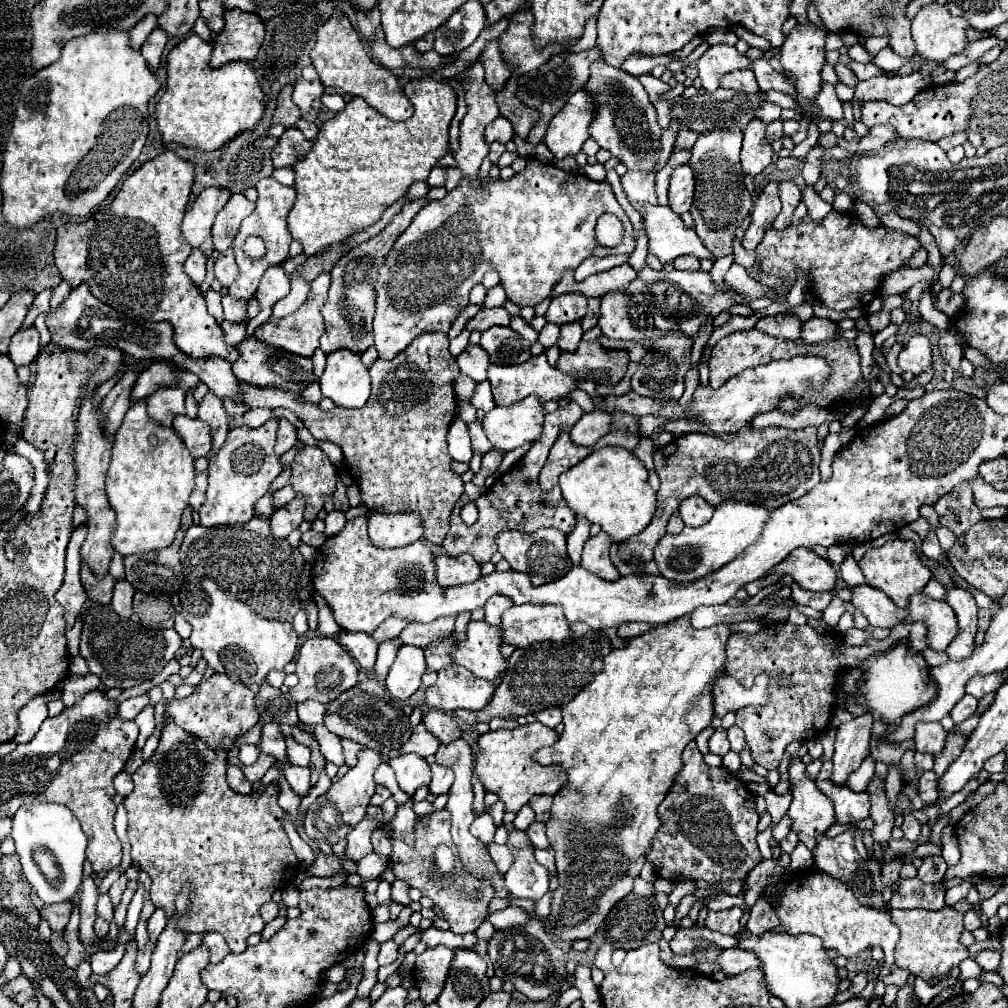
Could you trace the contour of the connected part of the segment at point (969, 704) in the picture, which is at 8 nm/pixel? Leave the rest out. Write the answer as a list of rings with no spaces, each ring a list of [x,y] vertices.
[[[965,695],[953,709],[951,709],[951,719],[953,719],[953,723],[957,725],[957,723],[961,723],[961,721],[965,721],[973,711],[977,709],[977,699],[975,697],[971,697],[971,695]]]

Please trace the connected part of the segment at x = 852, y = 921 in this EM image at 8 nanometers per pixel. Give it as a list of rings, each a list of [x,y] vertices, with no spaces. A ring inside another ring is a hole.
[[[809,869],[805,873],[797,871],[789,877],[783,899],[777,905],[777,917],[789,935],[811,933],[823,939],[825,949],[835,949],[843,957],[855,957],[867,947],[881,947],[887,964],[880,970],[874,995],[883,998],[885,985],[880,981],[891,972],[894,963],[894,950],[899,941],[899,927],[891,921],[889,911],[879,911],[873,907],[861,905],[851,893],[851,887],[829,877],[819,869]]]

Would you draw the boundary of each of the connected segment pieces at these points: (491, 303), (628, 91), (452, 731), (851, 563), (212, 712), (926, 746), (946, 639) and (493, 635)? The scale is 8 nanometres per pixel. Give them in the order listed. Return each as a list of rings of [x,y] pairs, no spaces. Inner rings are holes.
[[[497,285],[497,287],[493,287],[493,289],[489,289],[487,291],[487,297],[485,297],[485,307],[503,307],[505,305],[505,301],[507,301],[507,295],[505,295],[505,289],[501,287],[501,285]]]
[[[595,63],[585,89],[595,95],[595,103],[599,105],[595,121],[589,129],[599,147],[611,151],[611,155],[625,163],[627,169],[653,171],[661,151],[663,129],[657,123],[655,107],[649,103],[649,97],[639,79],[607,63]]]
[[[429,709],[423,715],[423,723],[425,723],[427,731],[431,731],[441,743],[451,743],[451,741],[459,739],[459,735],[461,735],[461,729],[455,723],[455,719],[449,713],[439,711],[439,709]]]
[[[847,553],[845,559],[843,559],[843,563],[839,565],[839,577],[847,583],[847,587],[865,583],[865,581],[863,581],[863,573],[861,573],[861,569],[859,569],[859,565],[857,565],[857,561],[853,559],[851,553]]]
[[[213,673],[207,681],[199,683],[193,695],[185,699],[173,699],[165,707],[165,717],[173,719],[179,727],[203,739],[209,747],[221,747],[225,751],[229,751],[239,733],[251,729],[259,719],[255,709],[255,693],[247,685],[233,683],[229,677],[219,673]]]
[[[919,723],[915,727],[915,749],[921,753],[939,753],[945,745],[947,731],[939,723]]]
[[[919,593],[919,595],[911,595],[907,611],[909,615],[905,623],[917,623],[917,621],[925,623],[929,649],[945,651],[957,633],[957,621],[951,607],[945,601],[935,601]]]
[[[469,621],[465,629],[465,639],[457,639],[455,633],[449,635],[453,639],[455,651],[451,653],[451,661],[455,665],[463,665],[475,677],[483,677],[493,681],[495,677],[505,673],[505,659],[499,651],[499,627],[491,627],[485,621]]]

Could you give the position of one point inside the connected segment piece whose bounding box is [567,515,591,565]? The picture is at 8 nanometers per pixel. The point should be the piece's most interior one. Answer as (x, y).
(576, 539)

